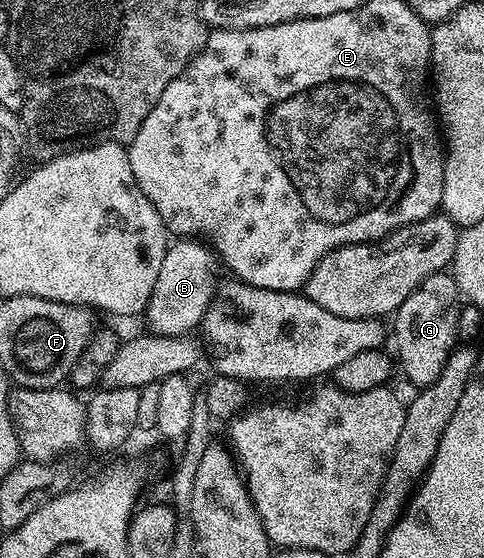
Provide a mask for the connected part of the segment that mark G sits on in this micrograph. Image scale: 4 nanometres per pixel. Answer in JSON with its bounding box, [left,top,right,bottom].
[391,273,461,388]

